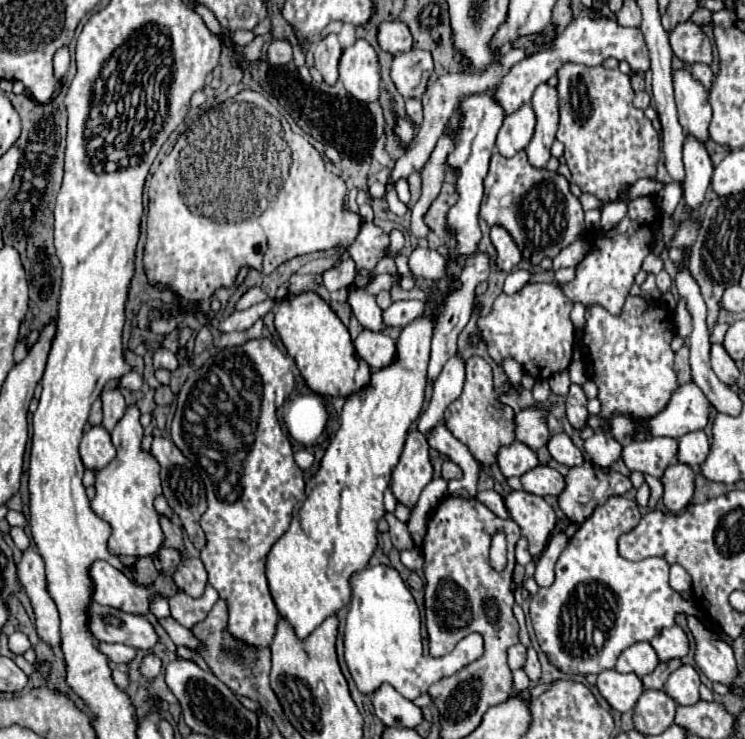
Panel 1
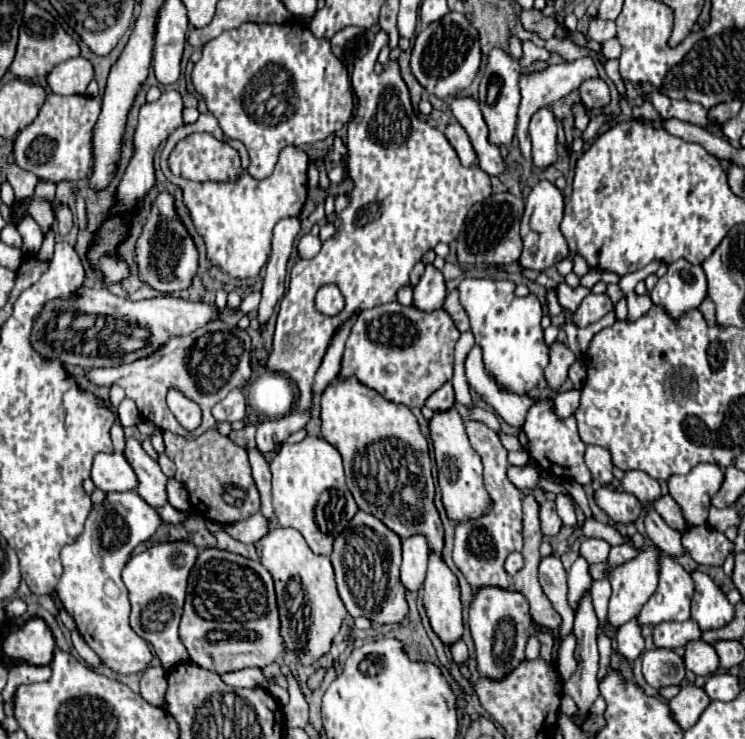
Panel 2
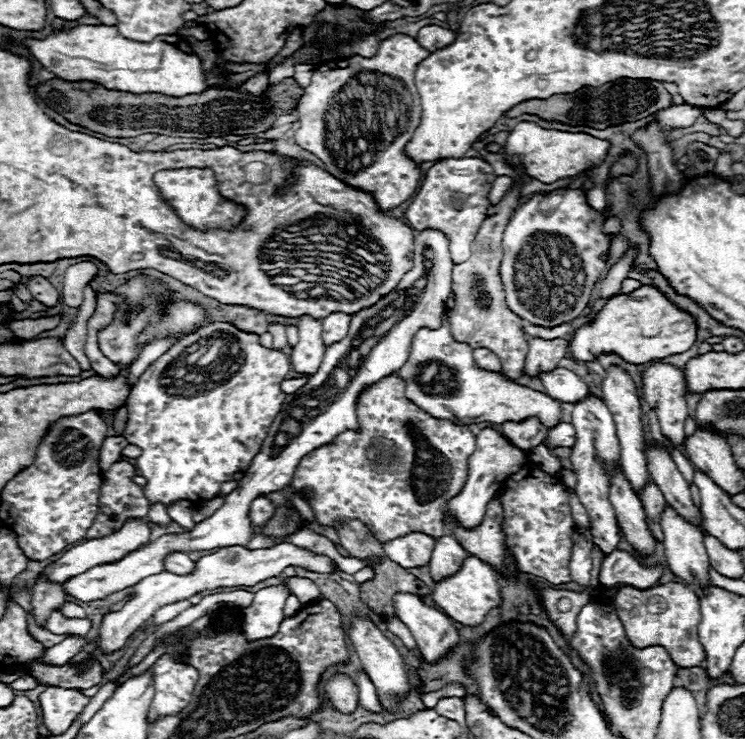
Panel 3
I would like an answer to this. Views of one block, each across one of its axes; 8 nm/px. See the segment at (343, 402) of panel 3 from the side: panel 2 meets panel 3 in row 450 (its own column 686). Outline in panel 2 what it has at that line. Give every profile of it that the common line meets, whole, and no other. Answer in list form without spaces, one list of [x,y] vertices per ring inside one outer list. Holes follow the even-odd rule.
[[[684,258],[668,264],[668,272],[652,288],[654,304],[664,306],[672,318],[680,318],[692,308],[698,308],[706,298],[706,276],[702,266],[694,266]]]

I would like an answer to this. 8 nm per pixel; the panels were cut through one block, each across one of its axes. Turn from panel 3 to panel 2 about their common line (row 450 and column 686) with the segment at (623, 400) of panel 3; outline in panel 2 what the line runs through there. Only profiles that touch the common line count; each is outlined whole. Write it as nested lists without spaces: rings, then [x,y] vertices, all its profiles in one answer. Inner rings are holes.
[[[694,620],[686,622],[660,622],[654,626],[654,646],[656,648],[678,648],[686,646],[692,640],[700,640],[700,628]]]

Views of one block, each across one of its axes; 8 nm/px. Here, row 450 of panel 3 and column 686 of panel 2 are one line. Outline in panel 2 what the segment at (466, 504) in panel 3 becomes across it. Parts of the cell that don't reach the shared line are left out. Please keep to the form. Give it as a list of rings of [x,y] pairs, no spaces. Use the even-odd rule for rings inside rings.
[[[698,464],[690,474],[670,476],[668,492],[676,500],[688,526],[706,524],[710,498],[722,486],[722,468],[714,464]]]

